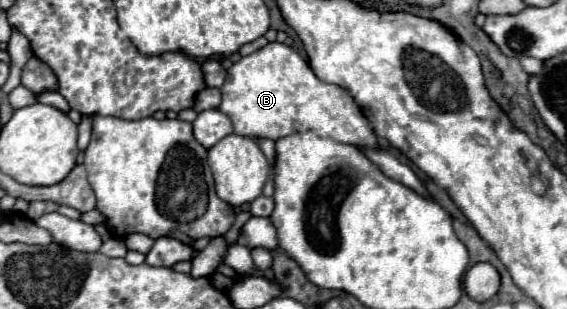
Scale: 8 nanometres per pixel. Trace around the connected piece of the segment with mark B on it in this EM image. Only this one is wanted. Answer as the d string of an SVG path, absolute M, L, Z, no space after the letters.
M269 42L265 48L235 62L227 70L221 94L223 102L219 110L231 118L235 134L241 136L275 140L283 134L313 130L339 144L379 146L375 132L353 98L343 88L321 82L311 72L307 60L287 44Z

